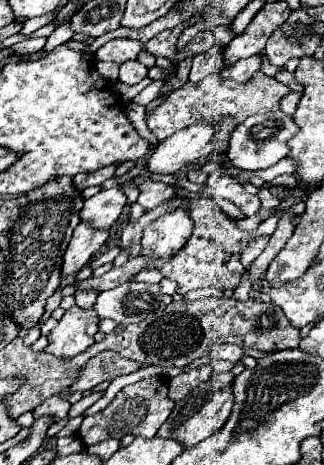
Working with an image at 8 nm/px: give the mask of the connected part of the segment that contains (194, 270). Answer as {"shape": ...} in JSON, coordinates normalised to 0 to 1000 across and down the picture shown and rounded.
{"shape":[[[534,426],[522,430],[515,439],[497,439],[472,452],[454,452],[417,482],[392,482],[380,490],[380,503],[373,503],[373,533],[386,533],[398,542],[398,559],[404,555],[429,555],[429,546],[441,542],[441,529],[435,529],[435,512],[441,512],[441,490],[466,477],[478,477],[485,469],[509,465],[515,456],[528,456],[534,447],[577,447],[577,460],[590,465],[596,473],[596,503],[583,508],[577,525],[540,542],[528,555],[491,555],[491,559],[466,559],[460,568],[472,576],[485,576],[509,598],[522,602],[540,602],[552,611],[546,619],[546,632],[571,632],[583,624],[602,624],[602,619],[633,619],[633,615],[657,615],[657,619],[676,619],[682,628],[701,628],[701,624],[725,624],[738,611],[744,611],[744,598],[756,589],[756,576],[744,568],[744,542],[750,533],[762,533],[769,520],[793,516],[793,499],[787,495],[744,495],[719,469],[707,469],[682,443],[670,439],[664,426]]]}

